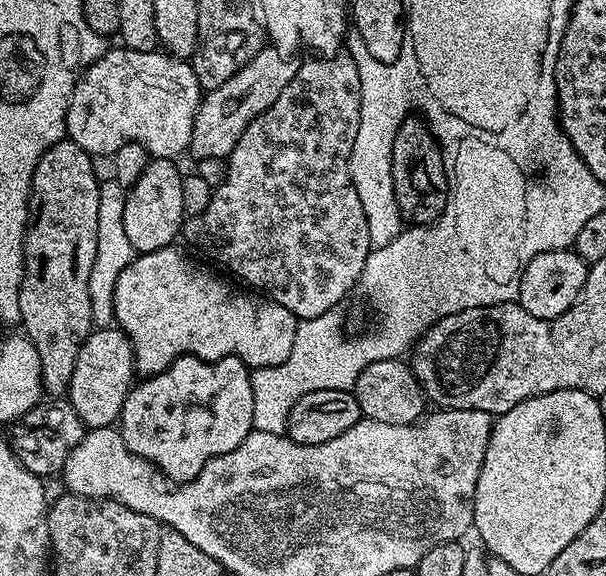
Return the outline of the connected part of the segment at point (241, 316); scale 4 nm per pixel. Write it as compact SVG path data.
M171 245L159 251L141 252L130 262L128 269L118 275L116 281L114 321L130 338L135 372L142 377L158 375L183 355L195 355L197 359L211 361L235 355L251 369L275 367L288 361L288 353L292 353L292 341L296 341L296 329L300 322L297 317L272 298L229 287L212 272L197 267L184 252L176 248Z

